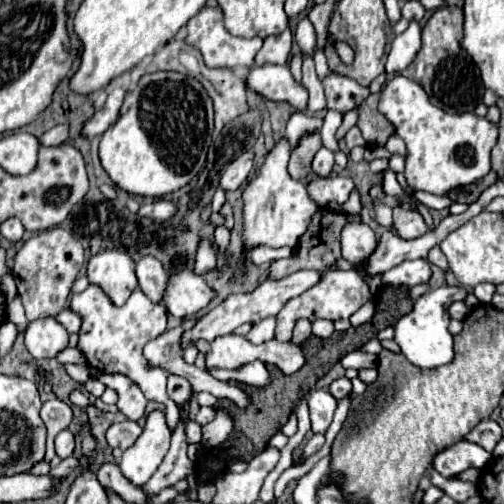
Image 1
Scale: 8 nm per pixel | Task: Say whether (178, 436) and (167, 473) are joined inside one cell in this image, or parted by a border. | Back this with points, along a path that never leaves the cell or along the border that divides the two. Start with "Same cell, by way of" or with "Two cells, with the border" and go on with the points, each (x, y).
Same cell, by way of (171, 455)

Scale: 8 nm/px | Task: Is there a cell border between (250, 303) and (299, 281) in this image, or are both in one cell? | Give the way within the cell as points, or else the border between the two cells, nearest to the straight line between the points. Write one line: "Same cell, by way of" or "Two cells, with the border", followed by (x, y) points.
Same cell, by way of (280, 285)

